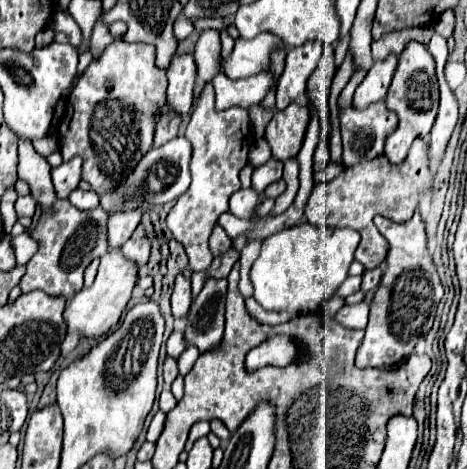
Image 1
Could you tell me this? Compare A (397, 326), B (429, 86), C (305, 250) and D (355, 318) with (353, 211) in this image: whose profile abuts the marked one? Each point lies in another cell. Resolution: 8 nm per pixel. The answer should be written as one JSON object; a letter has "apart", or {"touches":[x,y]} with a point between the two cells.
{"A":{"touches":[383,235]},"B":{"touches":[407,152]},"C":{"touches":[339,227]},"D":"apart"}

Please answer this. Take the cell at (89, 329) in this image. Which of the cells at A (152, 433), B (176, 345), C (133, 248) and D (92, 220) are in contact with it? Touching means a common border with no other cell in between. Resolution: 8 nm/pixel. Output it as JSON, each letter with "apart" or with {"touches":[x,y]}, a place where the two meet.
{"A":"apart","B":"apart","C":{"touches":[129,260]},"D":{"touches":[76,293]}}

